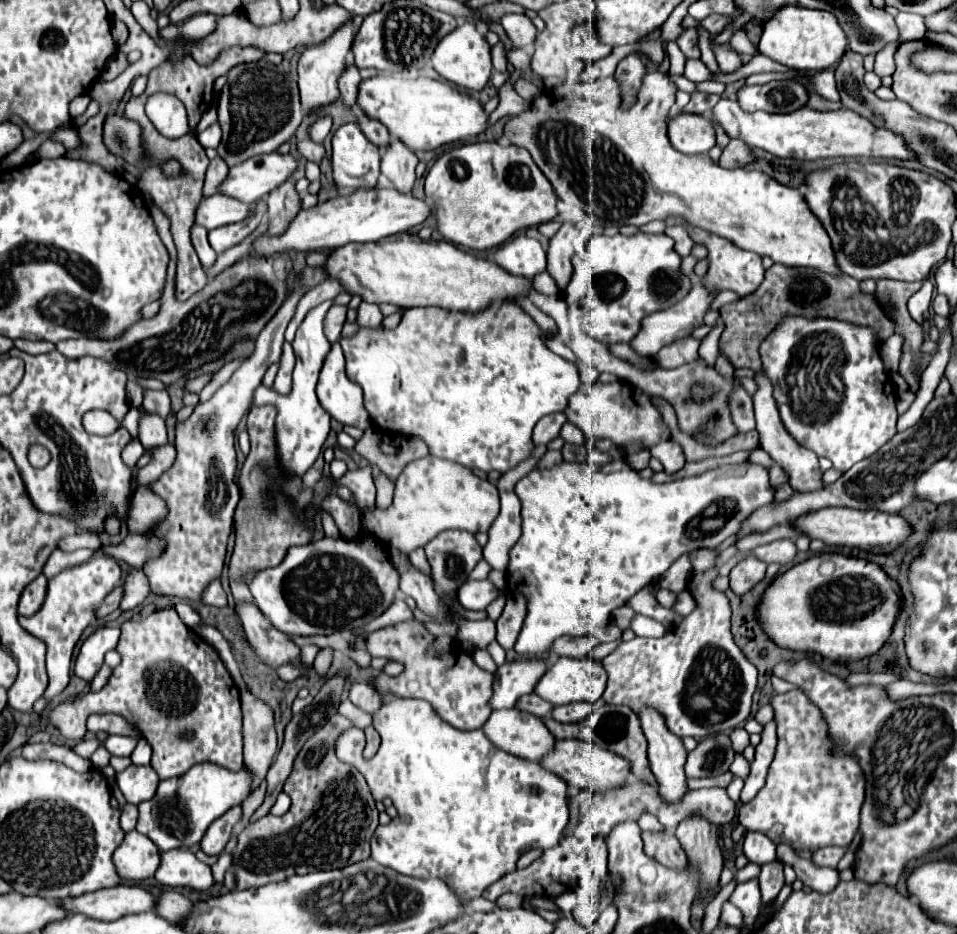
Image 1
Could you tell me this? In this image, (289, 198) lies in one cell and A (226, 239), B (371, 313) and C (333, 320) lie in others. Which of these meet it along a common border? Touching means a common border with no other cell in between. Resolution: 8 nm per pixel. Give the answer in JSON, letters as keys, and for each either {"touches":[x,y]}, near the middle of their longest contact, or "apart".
{"A":{"touches":[265,209]},"B":"apart","C":"apart"}

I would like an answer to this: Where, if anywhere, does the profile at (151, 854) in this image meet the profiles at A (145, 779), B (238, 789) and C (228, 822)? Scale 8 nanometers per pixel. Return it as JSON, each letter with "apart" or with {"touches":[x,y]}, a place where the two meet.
{"A":"apart","B":{"touches":[149,838]},"C":"apart"}

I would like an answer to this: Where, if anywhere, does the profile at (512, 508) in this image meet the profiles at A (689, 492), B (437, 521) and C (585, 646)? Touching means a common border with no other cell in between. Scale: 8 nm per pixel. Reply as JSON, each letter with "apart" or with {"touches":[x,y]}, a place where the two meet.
{"A":{"touches":[521,526]},"B":{"touches":[498,512]},"C":"apart"}

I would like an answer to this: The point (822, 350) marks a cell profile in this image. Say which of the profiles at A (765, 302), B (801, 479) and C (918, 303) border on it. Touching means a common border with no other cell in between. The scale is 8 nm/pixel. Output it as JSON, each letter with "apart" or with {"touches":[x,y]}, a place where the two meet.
{"A":{"touches":[813,317]},"B":{"touches":[782,420]},"C":"apart"}

